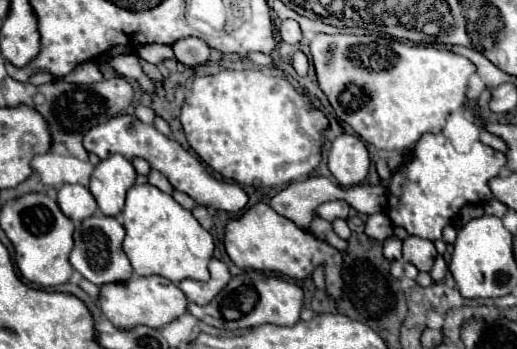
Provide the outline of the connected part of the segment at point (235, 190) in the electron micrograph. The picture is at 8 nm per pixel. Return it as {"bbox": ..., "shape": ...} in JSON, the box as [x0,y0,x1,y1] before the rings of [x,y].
{"bbox":[84,114,248,214],"shape":[[[128,114],[116,116],[110,118],[106,124],[98,124],[90,128],[84,136],[84,148],[88,152],[98,154],[102,160],[108,158],[110,154],[122,154],[128,160],[144,158],[154,170],[162,172],[176,190],[186,192],[200,206],[230,212],[230,214],[240,214],[248,206],[248,194],[238,184],[216,180],[196,156],[186,152],[176,140],[160,134],[152,124],[140,122],[136,116],[128,116]]]}

